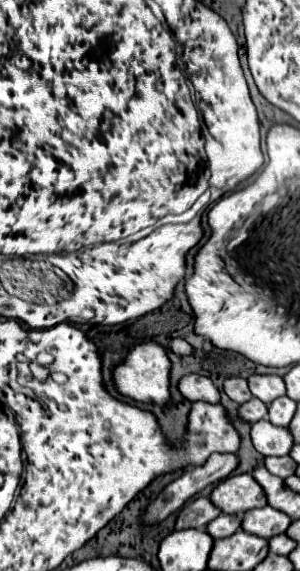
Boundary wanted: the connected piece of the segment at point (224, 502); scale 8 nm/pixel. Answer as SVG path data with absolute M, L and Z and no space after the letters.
M250 473L220 481L210 497L214 505L220 505L222 513L246 513L250 509L268 505L264 489Z

